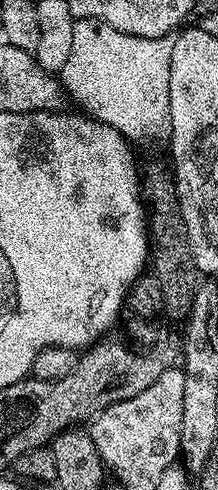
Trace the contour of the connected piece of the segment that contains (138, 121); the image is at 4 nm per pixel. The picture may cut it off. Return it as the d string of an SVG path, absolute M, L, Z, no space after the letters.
M76 20L70 58L58 76L64 91L81 104L93 120L114 126L125 139L164 140L172 135L170 118L170 54L172 40L168 36L140 38L116 30L101 20Z

